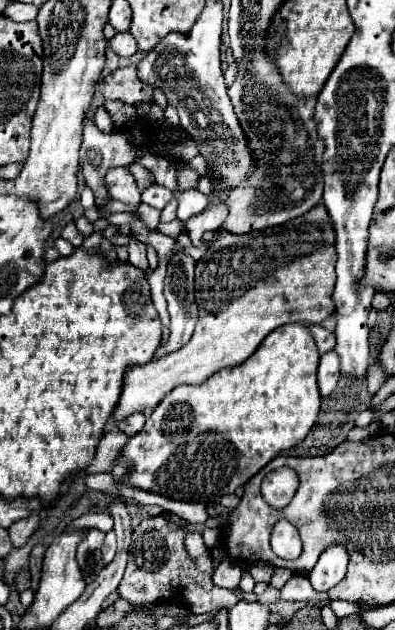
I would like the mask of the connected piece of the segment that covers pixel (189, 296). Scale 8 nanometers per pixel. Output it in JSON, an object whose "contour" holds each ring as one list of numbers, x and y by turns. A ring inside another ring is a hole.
{"contour":[[176,254,166,272,166,300,170,312,170,338,156,350,156,358,182,348,196,326,196,300,194,300,194,260,186,254]]}

